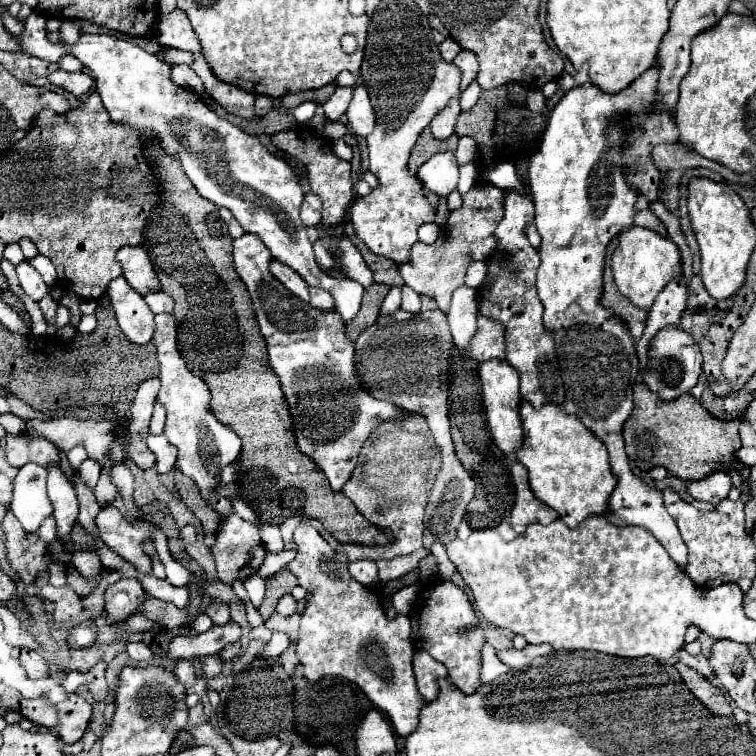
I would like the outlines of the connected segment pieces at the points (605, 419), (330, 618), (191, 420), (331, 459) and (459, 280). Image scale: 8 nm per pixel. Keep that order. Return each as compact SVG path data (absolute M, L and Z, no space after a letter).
M658 64L640 74L626 90L618 94L606 94L598 90L592 82L576 86L564 94L564 98L550 112L550 120L546 132L542 136L542 144L538 152L530 158L530 198L534 204L534 224L538 234L542 236L542 244L538 248L540 266L536 274L538 296L544 304L544 324L554 332L556 338L556 354L562 370L562 380L566 388L564 410L568 414L576 414L608 448L610 466L614 476L618 478L616 490L608 498L608 514L624 520L630 526L640 526L652 532L652 536L664 544L670 558L684 568L686 564L686 546L680 538L678 526L674 518L666 512L662 504L662 494L654 486L646 484L638 478L628 464L628 456L624 452L622 426L632 412L632 386L638 380L638 356L634 350L634 340L624 328L622 320L618 320L612 310L600 304L602 296L602 268L606 246L610 240L630 228L636 216L636 200L638 192L628 184L626 174L622 170L622 154L628 144L630 132L642 132L646 118L658 108L658 98L654 90L654 82L658 82Z
M306 522L300 524L294 532L294 540L298 544L298 550L296 550L298 556L296 560L288 564L288 570L296 574L298 584L302 588L312 592L312 598L308 600L306 610L302 612L302 618L300 618L300 632L296 642L298 660L304 666L304 676L310 682L320 680L322 676L340 676L340 678L356 682L362 690L366 690L366 696L372 700L372 704L384 714L388 714L394 732L402 738L408 738L410 732L414 732L414 728L418 726L418 714L422 710L422 704L426 704L426 700L420 696L416 688L416 676L412 670L414 646L410 642L412 628L410 628L408 616L398 614L392 620L386 618L380 606L378 592L374 588L366 588L358 584L350 576L346 556L332 552L332 548L326 544L326 540L318 534L316 528L312 528Z
M158 314L154 318L156 330L152 336L152 342L156 346L158 362L160 362L160 392L156 396L156 402L166 408L166 428L164 434L168 440L180 450L176 468L180 468L186 476L190 476L200 492L202 498L208 500L212 492L218 490L220 486L220 470L230 464L234 458L238 458L242 450L240 438L226 428L224 424L218 422L218 418L210 412L210 388L206 382L198 376L194 376L188 368L184 358L180 356L178 350L178 340L176 340L176 320L174 314Z
M246 232L234 240L234 266L236 266L236 272L242 278L242 282L248 286L252 306L256 310L256 318L260 324L260 332L268 344L270 364L272 364L274 372L278 374L284 396L290 404L298 448L308 458L312 458L318 464L318 468L324 470L330 486L334 490L340 490L342 484L350 478L354 466L358 464L358 450L360 450L362 442L368 438L368 434L380 422L398 418L402 410L390 402L374 400L372 396L368 396L362 390L362 386L354 374L354 344L344 336L344 322L340 320L340 316L334 312L324 312L324 310L312 308L308 302L302 302L294 294L290 294L270 274L268 264L270 264L270 250L266 250L266 246L262 246L262 240L258 236Z
M492 184L474 186L468 194L464 194L462 200L464 200L462 206L458 210L454 210L446 222L448 236L440 234L434 244L416 242L410 250L410 260L404 264L398 264L398 272L404 280L404 284L410 286L412 290L416 290L418 294L432 296L442 312L448 312L450 298L452 298L452 292L456 290L456 286L464 284L468 264L474 260L490 258L490 254L496 246L494 230L504 212L502 192L500 192L500 188L496 188Z

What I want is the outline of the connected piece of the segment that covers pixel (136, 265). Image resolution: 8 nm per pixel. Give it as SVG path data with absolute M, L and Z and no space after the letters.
M122 246L116 252L116 260L124 270L124 278L140 296L150 294L150 290L160 290L158 276L144 246Z

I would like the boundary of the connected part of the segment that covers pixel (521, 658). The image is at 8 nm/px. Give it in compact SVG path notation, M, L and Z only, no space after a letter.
M528 644L524 650L500 650L498 656L502 658L502 662L506 662L506 665L512 669L518 670L526 666L529 666L532 661L539 656L546 656L546 654L552 654L552 646L550 644Z

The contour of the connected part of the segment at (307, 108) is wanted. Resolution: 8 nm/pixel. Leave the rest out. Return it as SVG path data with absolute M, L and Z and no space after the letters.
M310 101L300 104L298 107L294 108L294 118L299 123L304 122L307 123L314 115L316 106L317 106L316 102L310 102Z

